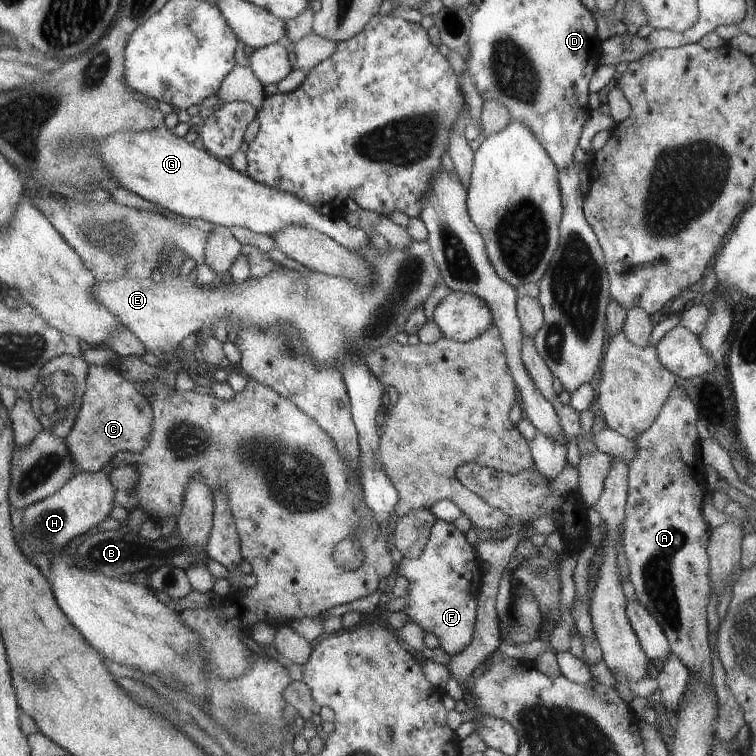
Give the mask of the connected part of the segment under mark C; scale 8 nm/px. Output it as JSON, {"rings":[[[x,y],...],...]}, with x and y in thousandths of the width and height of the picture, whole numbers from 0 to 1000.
{"rings":[[[120,483],[116,492],[110,537],[87,583],[103,624],[128,627],[144,620],[149,603],[160,598],[187,601],[197,590],[205,553],[198,529],[173,504],[173,497],[163,497],[159,485]]]}

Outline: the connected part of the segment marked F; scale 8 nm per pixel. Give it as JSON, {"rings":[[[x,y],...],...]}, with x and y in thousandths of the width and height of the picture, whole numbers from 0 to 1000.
{"rings":[[[578,687],[561,731],[554,739],[536,737],[530,751],[526,751],[526,759],[536,762],[544,772],[541,788],[537,791],[540,800],[534,804],[536,810],[546,823],[552,823],[557,831],[574,839],[582,849],[582,858],[595,868],[612,862],[626,849],[632,819],[632,794],[638,784],[636,775],[642,759],[639,746],[631,728],[620,720],[616,705],[612,706],[595,690]]]}

